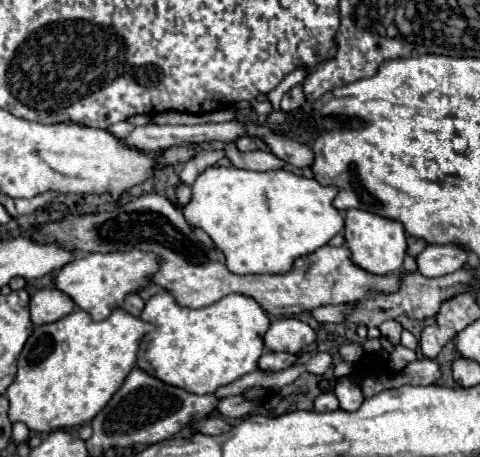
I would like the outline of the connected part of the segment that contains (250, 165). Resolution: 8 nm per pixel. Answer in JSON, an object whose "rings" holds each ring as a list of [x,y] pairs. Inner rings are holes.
{"rings":[[[234,143],[226,145],[226,157],[232,161],[234,167],[238,167],[238,169],[252,169],[252,171],[276,171],[276,169],[282,169],[286,165],[272,151],[240,153]]]}

